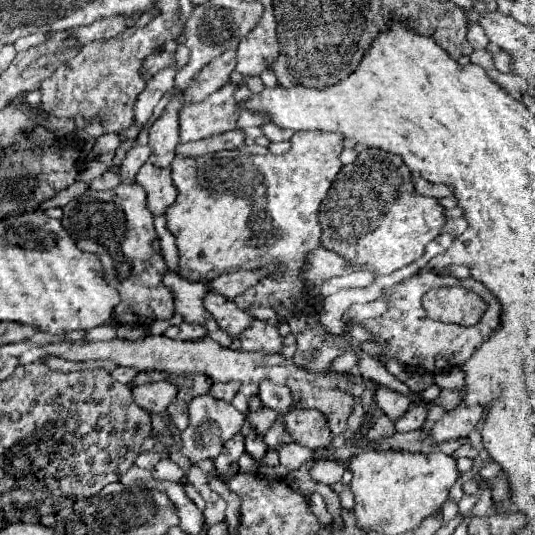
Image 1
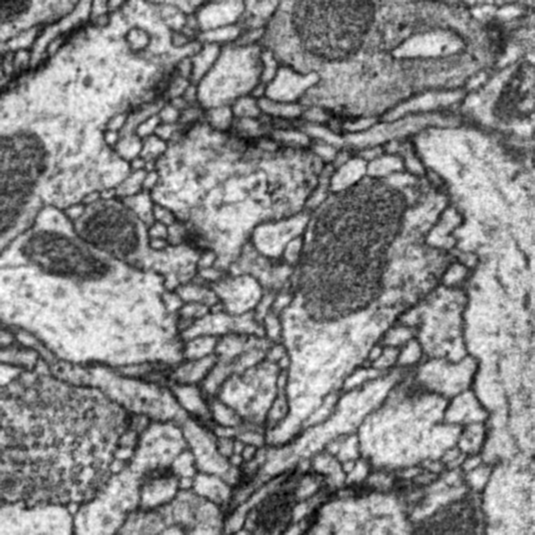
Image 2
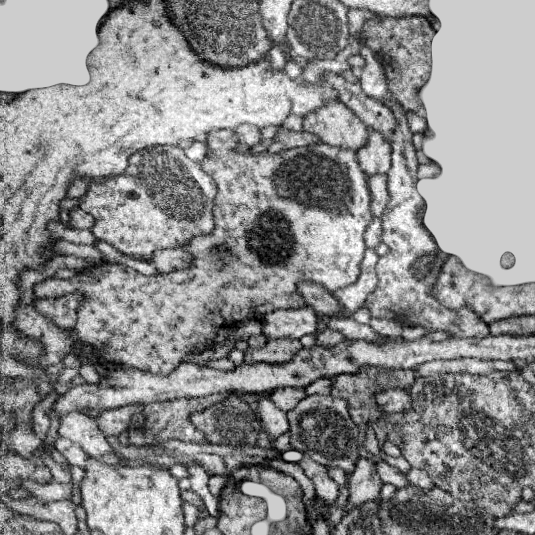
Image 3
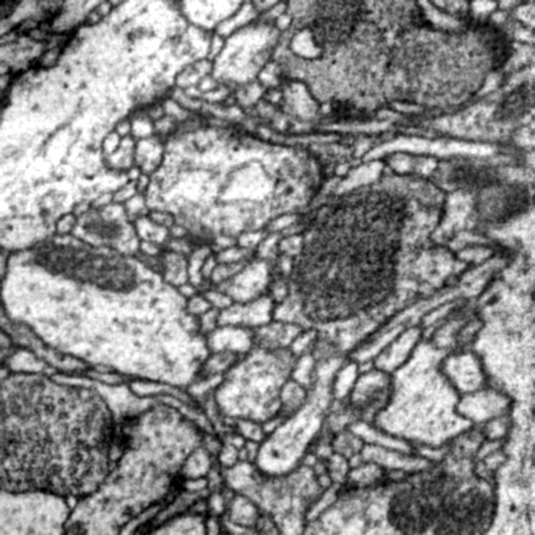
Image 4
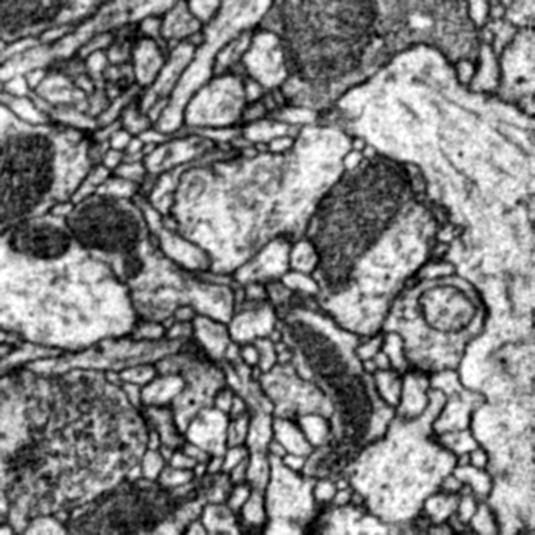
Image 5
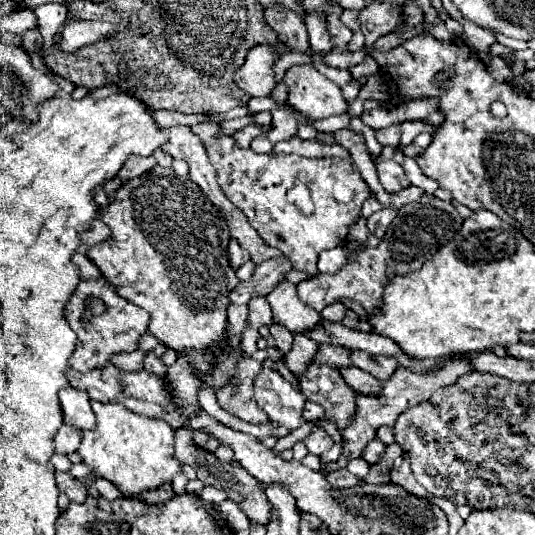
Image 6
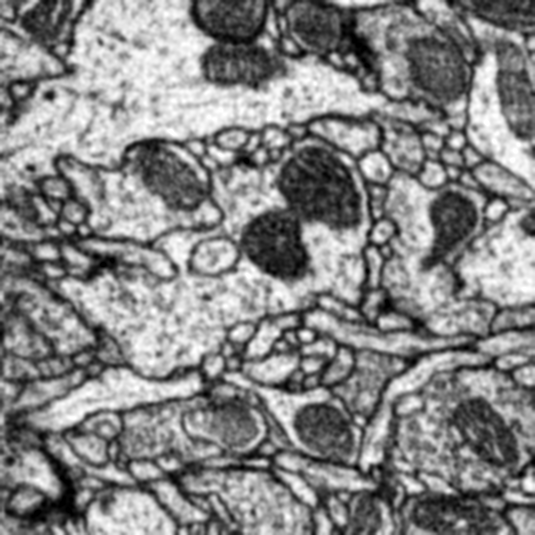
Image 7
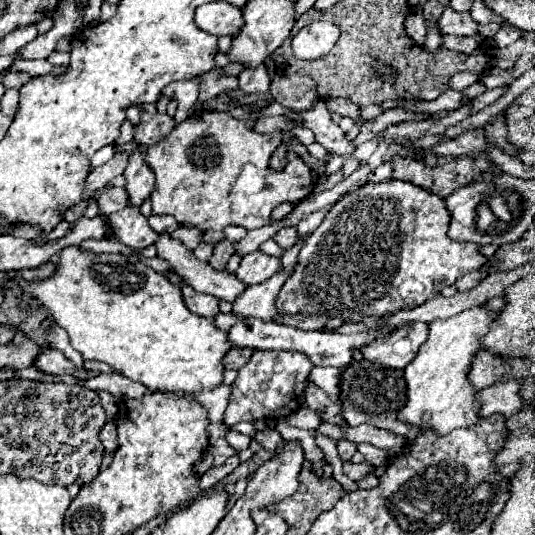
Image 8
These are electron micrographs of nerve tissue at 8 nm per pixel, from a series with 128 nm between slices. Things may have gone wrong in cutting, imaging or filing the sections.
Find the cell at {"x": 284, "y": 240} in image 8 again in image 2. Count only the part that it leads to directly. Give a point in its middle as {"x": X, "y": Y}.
{"x": 292, "y": 254}

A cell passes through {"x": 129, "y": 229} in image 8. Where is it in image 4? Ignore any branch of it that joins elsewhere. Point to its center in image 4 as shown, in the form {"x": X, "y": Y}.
{"x": 135, "y": 207}

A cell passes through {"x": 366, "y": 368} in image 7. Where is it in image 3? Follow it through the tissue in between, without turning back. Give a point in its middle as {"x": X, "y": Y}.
{"x": 359, "y": 390}

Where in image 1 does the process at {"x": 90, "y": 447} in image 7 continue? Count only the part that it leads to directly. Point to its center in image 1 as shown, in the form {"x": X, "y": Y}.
{"x": 458, "y": 424}

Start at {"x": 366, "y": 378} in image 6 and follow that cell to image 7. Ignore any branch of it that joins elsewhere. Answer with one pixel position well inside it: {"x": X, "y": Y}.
{"x": 406, "y": 405}

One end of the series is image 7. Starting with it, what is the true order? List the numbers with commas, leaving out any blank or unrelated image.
7, 3, 1, 5, 6, 2, 4, 8

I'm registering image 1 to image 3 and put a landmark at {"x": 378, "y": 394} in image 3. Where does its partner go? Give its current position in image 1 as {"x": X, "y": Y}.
{"x": 156, "y": 394}

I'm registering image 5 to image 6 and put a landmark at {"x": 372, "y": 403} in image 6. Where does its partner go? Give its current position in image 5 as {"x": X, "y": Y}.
{"x": 162, "y": 403}

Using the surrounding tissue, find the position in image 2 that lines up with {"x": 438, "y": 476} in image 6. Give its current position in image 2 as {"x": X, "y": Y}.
{"x": 96, "y": 476}

